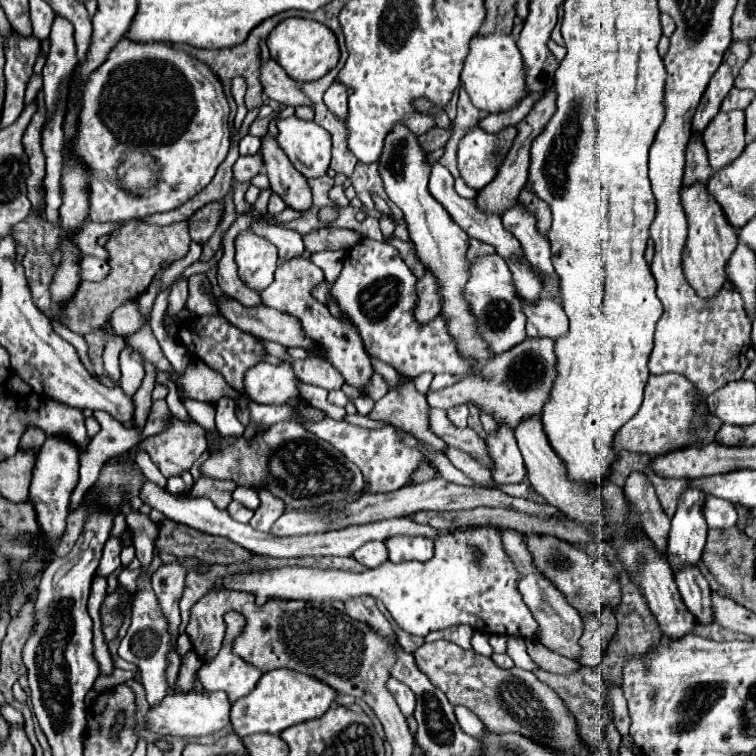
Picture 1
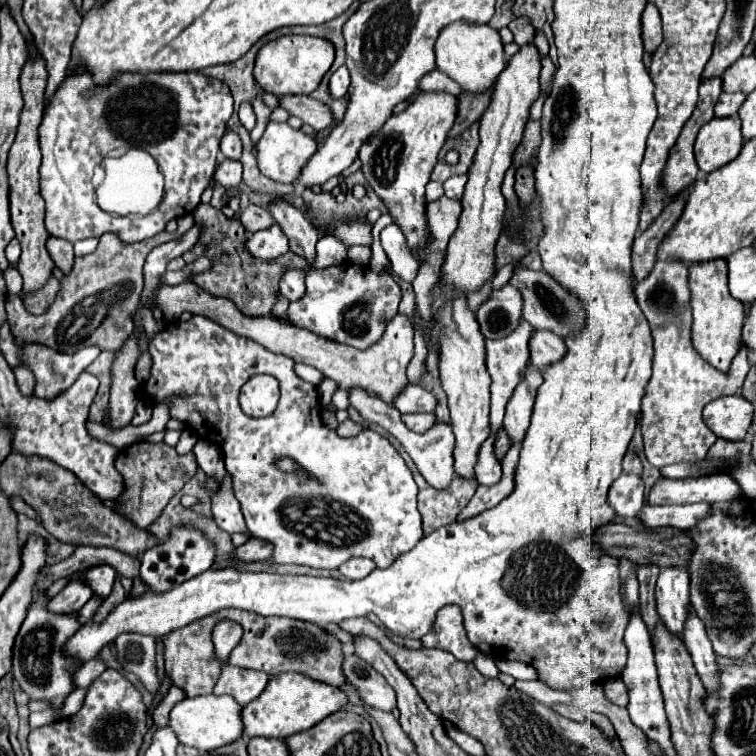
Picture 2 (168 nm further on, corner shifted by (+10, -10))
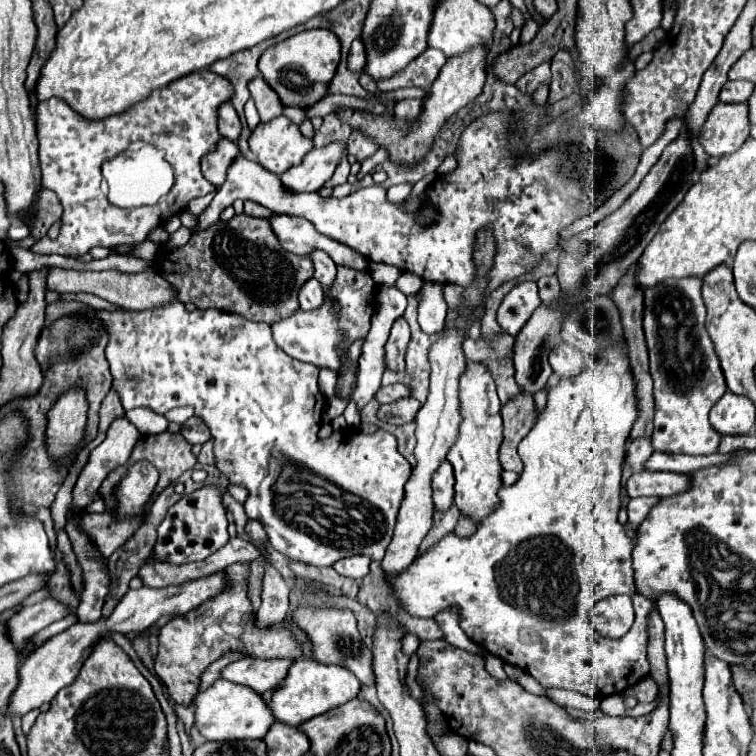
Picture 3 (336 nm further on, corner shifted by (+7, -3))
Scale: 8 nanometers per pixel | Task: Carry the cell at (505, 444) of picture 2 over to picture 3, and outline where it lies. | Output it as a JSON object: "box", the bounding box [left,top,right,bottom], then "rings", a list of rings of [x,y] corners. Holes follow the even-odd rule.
{"box":[499,393,537,473],"rings":[[[517,393],[511,401],[507,401],[501,407],[501,417],[503,417],[503,443],[499,449],[499,461],[503,469],[521,473],[523,463],[517,455],[517,445],[537,421],[533,397],[529,393]]]}

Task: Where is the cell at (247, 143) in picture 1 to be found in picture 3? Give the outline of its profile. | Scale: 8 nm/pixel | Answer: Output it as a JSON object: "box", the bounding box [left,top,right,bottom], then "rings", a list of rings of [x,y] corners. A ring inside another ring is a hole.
{"box":[219,101,241,141],"rings":[[[227,101],[223,103],[223,107],[219,107],[219,133],[227,139],[233,139],[237,141],[239,135],[241,135],[241,123],[239,123],[239,117],[233,109],[233,105]]]}

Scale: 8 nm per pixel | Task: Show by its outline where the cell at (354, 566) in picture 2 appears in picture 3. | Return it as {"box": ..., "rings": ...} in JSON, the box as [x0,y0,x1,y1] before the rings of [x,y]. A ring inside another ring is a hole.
{"box":[333,555,371,579],"rings":[[[353,555],[353,557],[345,557],[339,559],[333,569],[345,577],[351,579],[363,579],[369,573],[369,563],[371,559],[367,559],[367,555]]]}

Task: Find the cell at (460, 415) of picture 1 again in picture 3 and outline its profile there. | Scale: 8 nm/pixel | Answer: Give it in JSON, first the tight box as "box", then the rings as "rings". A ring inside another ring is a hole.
{"box":[433,461,455,511],"rings":[[[443,461],[435,475],[433,475],[433,503],[439,511],[445,511],[447,507],[451,507],[453,503],[453,485],[455,485],[455,475],[453,475],[453,467],[449,461]]]}

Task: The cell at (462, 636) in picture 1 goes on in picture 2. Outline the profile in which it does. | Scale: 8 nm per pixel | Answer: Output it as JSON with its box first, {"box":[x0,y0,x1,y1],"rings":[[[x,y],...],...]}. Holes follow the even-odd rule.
{"box":[422,604,478,662],"rings":[[[448,604],[436,614],[432,630],[422,638],[422,646],[446,650],[462,662],[472,662],[478,654],[464,634],[462,610],[456,604]]]}

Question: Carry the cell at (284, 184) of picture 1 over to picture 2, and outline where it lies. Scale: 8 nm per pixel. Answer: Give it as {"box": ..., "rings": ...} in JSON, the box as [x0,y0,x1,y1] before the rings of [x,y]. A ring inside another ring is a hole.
{"box":[270,202,320,270],"rings":[[[274,202],[270,206],[270,214],[288,234],[290,250],[308,262],[306,270],[312,270],[312,264],[316,260],[316,242],[320,240],[318,230],[314,230],[314,226],[302,216],[300,210],[288,206],[286,202]]]}

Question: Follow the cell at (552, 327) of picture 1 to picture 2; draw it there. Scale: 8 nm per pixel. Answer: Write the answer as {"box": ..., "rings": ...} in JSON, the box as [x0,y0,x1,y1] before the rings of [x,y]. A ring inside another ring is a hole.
{"box":[530,332,566,370],"rings":[[[534,332],[530,338],[530,362],[538,368],[544,370],[552,362],[558,362],[566,354],[566,344],[564,340],[556,338],[554,334],[548,332]]]}

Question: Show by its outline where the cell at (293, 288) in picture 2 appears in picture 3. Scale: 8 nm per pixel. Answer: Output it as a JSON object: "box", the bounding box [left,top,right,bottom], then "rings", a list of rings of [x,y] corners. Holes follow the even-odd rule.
{"box":[299,279,323,311],"rings":[[[307,279],[299,289],[299,305],[303,311],[317,309],[323,303],[323,287],[319,287],[317,279]]]}

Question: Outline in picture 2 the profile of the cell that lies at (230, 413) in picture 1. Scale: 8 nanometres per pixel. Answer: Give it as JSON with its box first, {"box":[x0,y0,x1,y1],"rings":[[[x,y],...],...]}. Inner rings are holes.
{"box":[212,478,250,534],"rings":[[[228,478],[228,482],[224,482],[224,494],[216,494],[216,498],[212,498],[212,514],[216,524],[226,530],[226,532],[240,532],[240,534],[250,534],[250,530],[246,528],[244,516],[240,514],[240,504],[236,502],[234,494],[232,494],[232,480]]]}

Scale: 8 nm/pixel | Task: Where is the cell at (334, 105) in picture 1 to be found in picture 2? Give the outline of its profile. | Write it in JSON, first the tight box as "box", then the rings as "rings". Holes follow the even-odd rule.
{"box":[330,66,350,98],"rings":[[[340,66],[330,78],[330,94],[334,98],[342,98],[342,96],[346,96],[348,86],[350,86],[350,72],[346,66]]]}

